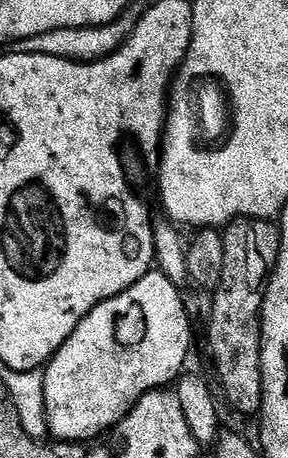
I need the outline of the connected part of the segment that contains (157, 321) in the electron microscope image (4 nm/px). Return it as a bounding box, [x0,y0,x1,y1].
[44,270,190,440]

